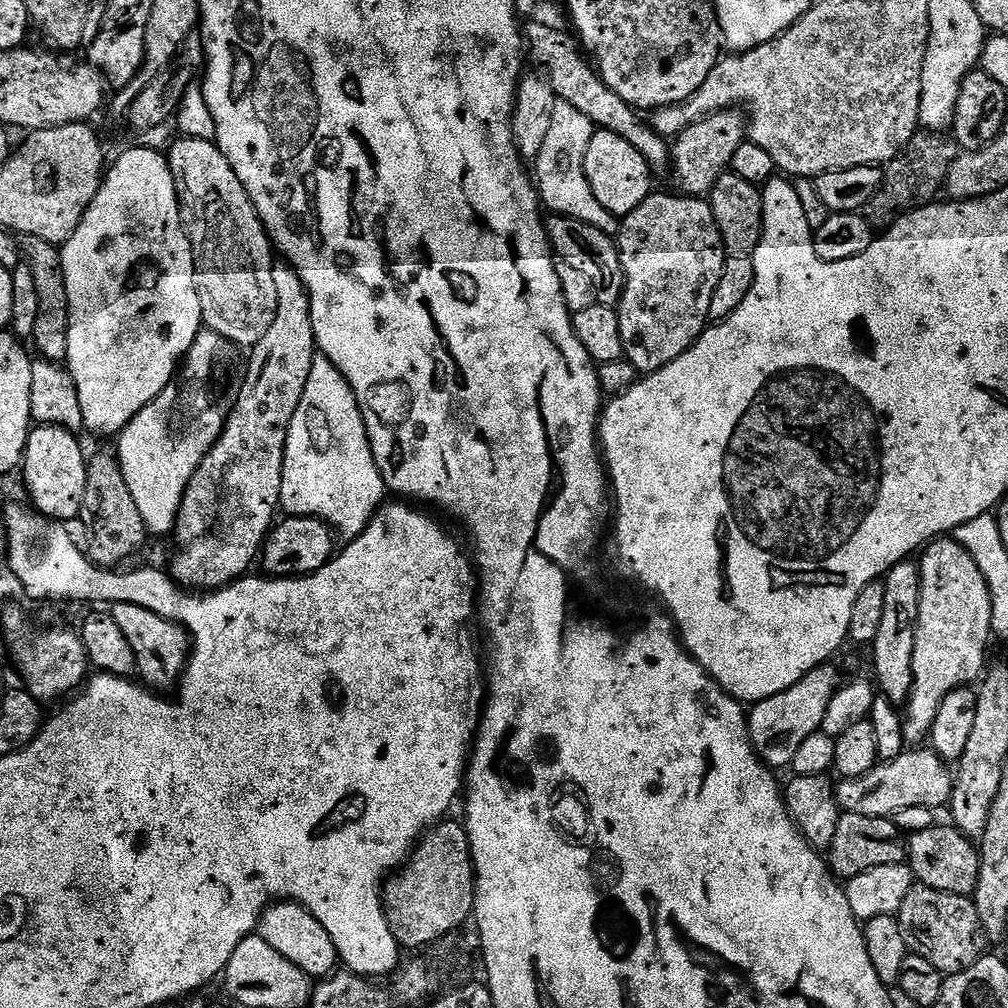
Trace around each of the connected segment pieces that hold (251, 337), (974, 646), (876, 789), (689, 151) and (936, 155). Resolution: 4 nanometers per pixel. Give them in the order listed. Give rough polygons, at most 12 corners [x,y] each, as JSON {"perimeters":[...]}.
{"perimeters":[[[211,140],[166,152],[207,331],[257,344],[274,249]],[[937,538],[922,598],[904,742],[983,677],[992,595],[969,552]],[[920,746],[840,780],[844,812],[896,818],[951,801],[953,769]],[[743,111],[701,116],[675,137],[670,176],[707,197],[746,143]],[[927,130],[883,165],[862,215],[883,230],[937,199],[962,149]]]}

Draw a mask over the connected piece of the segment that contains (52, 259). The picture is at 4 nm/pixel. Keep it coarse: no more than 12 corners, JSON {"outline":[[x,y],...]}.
{"outline":[[20,240],[34,270],[38,319],[31,343],[53,364],[68,358],[70,302],[60,248]]}

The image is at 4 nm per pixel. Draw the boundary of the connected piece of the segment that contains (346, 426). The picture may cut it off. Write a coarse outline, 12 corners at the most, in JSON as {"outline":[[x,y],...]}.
{"outline":[[318,354],[280,508],[341,537],[385,500],[358,398]]}

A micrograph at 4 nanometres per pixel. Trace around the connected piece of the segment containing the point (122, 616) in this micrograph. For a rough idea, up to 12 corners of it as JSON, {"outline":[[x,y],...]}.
{"outline":[[141,606],[110,611],[139,679],[175,689],[192,655],[188,629]]}

